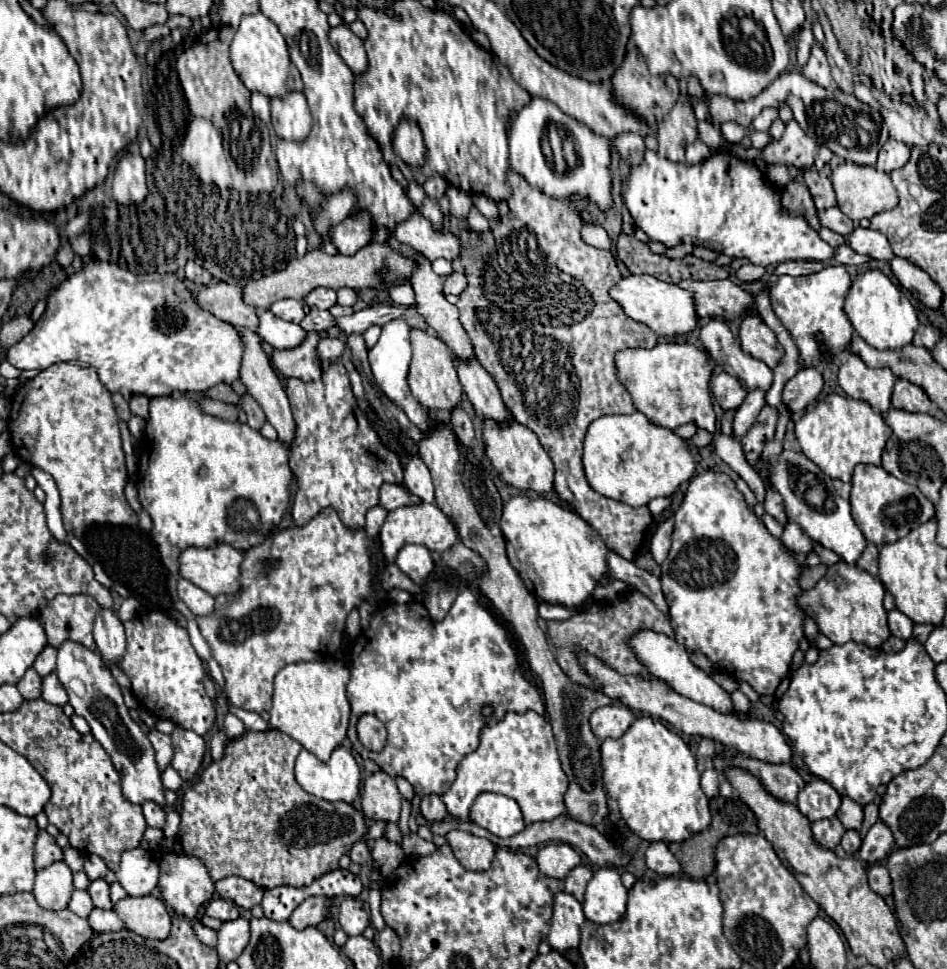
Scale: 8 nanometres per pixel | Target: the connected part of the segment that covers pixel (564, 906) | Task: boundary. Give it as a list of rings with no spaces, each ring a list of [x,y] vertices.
[[[565,891],[555,893],[553,919],[547,935],[547,943],[551,945],[551,949],[565,953],[567,949],[579,947],[579,933],[583,923],[585,923],[585,915],[581,903]]]

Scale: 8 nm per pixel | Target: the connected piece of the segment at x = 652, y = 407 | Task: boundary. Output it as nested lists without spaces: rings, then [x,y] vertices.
[[[657,343],[653,349],[623,349],[615,355],[615,369],[617,369],[617,379],[621,385],[629,391],[633,405],[637,411],[647,415],[647,419],[657,425],[657,427],[667,427],[667,429],[677,429],[679,425],[685,423],[695,423],[701,429],[707,429],[711,435],[715,435],[715,413],[711,407],[711,397],[709,397],[709,377],[711,377],[711,367],[709,367],[709,355],[705,351],[699,351],[693,345],[687,343]]]

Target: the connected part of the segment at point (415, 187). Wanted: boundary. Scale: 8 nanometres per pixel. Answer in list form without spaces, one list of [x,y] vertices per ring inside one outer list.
[[[411,181],[411,183],[409,183],[407,195],[409,195],[409,199],[411,199],[411,203],[413,203],[415,207],[421,207],[421,203],[423,203],[423,199],[425,199],[425,191],[423,191],[423,187],[421,187],[417,181]]]

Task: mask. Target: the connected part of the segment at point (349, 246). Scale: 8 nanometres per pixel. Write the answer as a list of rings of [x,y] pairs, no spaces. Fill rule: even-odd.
[[[365,211],[347,217],[345,221],[341,221],[337,227],[331,229],[329,239],[337,245],[341,255],[351,255],[355,253],[355,245],[367,245],[373,237],[373,227],[371,227],[371,219]]]

